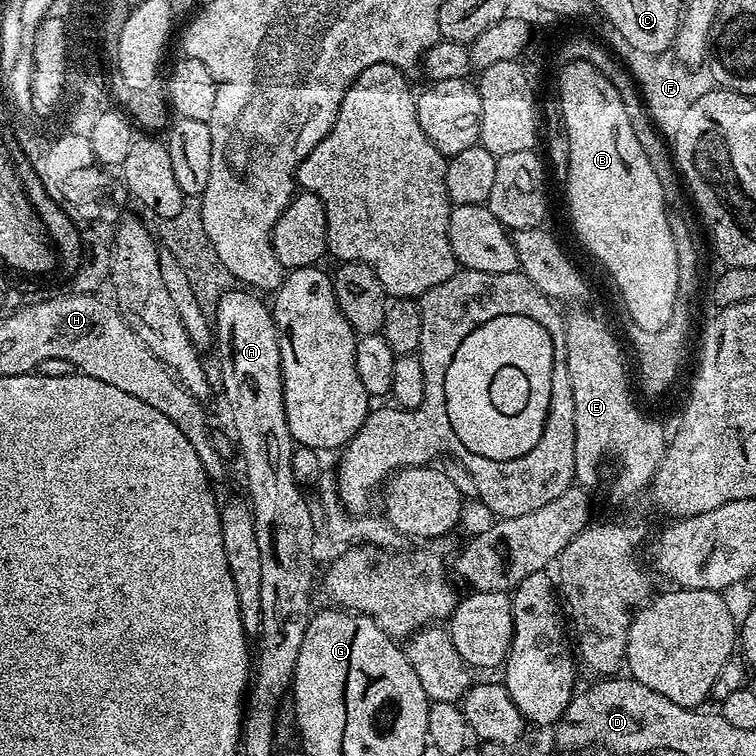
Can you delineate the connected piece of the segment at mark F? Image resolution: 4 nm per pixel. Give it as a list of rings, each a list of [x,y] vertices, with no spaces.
[[[636,52],[633,57],[632,61],[627,61],[626,67],[636,81],[652,123],[656,125],[661,136],[676,136],[678,122],[682,122],[682,114],[686,114],[686,110],[690,110],[690,106],[694,106],[694,102],[698,102],[698,98],[702,98],[702,94],[710,87],[705,73],[680,63],[668,54],[647,56],[645,52]]]

